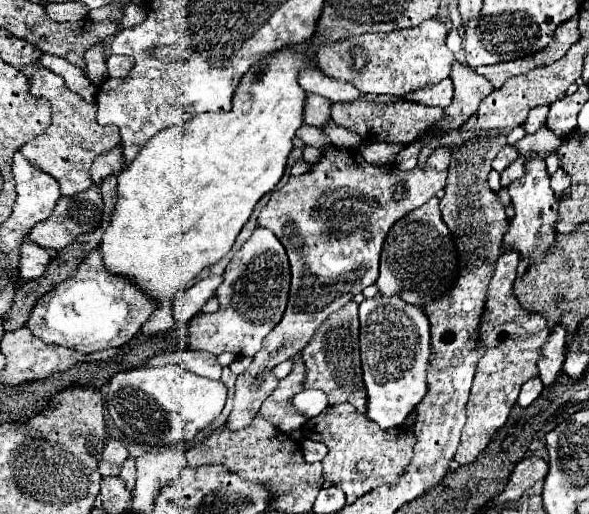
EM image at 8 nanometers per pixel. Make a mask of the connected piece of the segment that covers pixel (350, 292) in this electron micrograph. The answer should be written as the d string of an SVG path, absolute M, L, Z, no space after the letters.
M440 146L436 148L428 160L426 166L414 168L414 170L400 170L394 162L392 164L368 164L362 154L356 148L336 148L324 150L316 166L312 166L302 176L290 176L288 182L272 190L272 196L268 204L258 214L258 224L272 230L276 238L284 244L288 258L290 258L290 270L292 270L292 286L290 286L290 300L286 306L286 312L278 326L264 338L262 348L252 358L252 364L236 378L236 394L234 394L234 410L226 422L230 430L240 430L252 422L252 418L258 414L264 398L276 388L276 378L272 376L272 368L284 360L288 360L292 354L300 352L316 332L316 326L328 318L328 314L340 310L346 302L350 302L356 294L360 294L366 286L374 284L378 278L378 258L382 252L384 238L388 230L392 228L392 222L400 220L408 210L422 206L432 196L438 196L440 190L444 190L446 174L450 164L450 148Z

